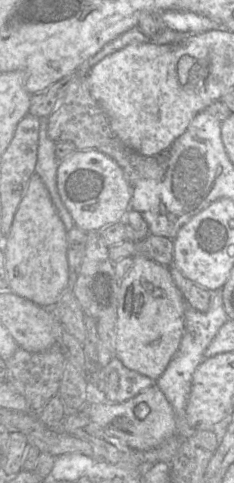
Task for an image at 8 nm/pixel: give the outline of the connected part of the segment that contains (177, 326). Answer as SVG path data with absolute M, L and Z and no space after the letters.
M142 255L134 256L132 267L119 283L115 356L128 369L156 381L178 351L187 306L169 267Z

